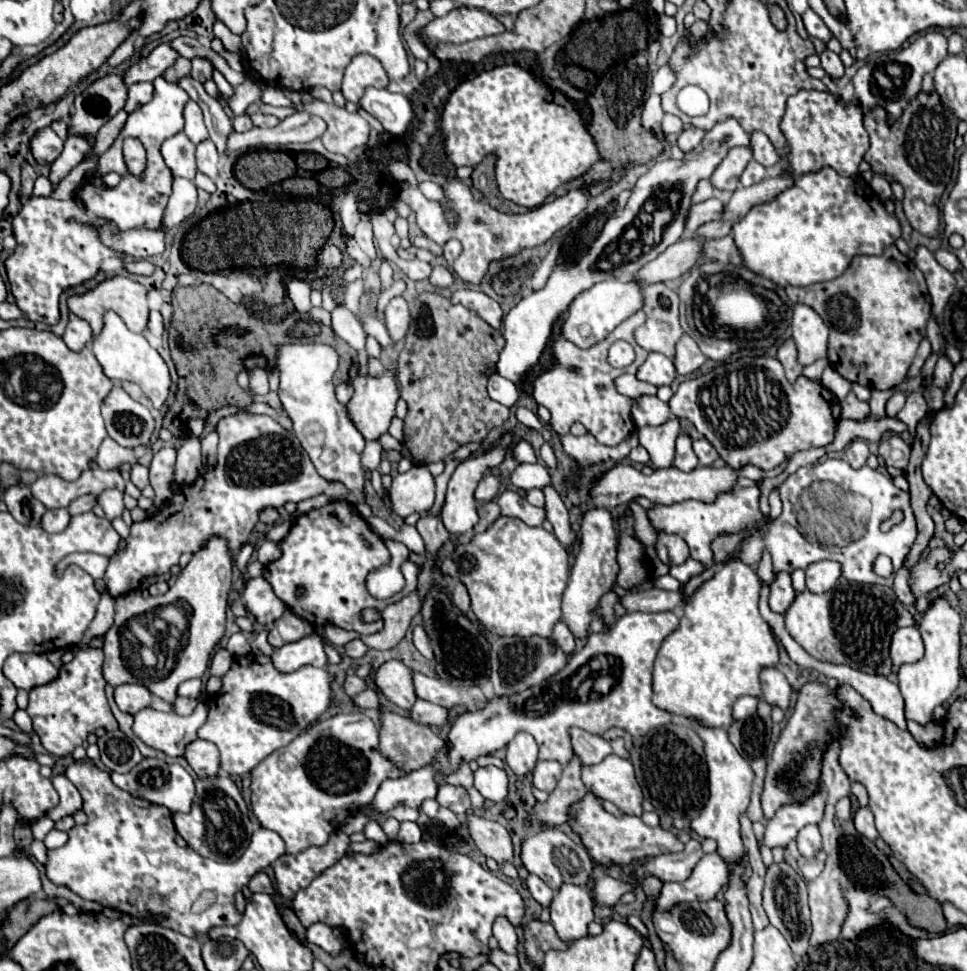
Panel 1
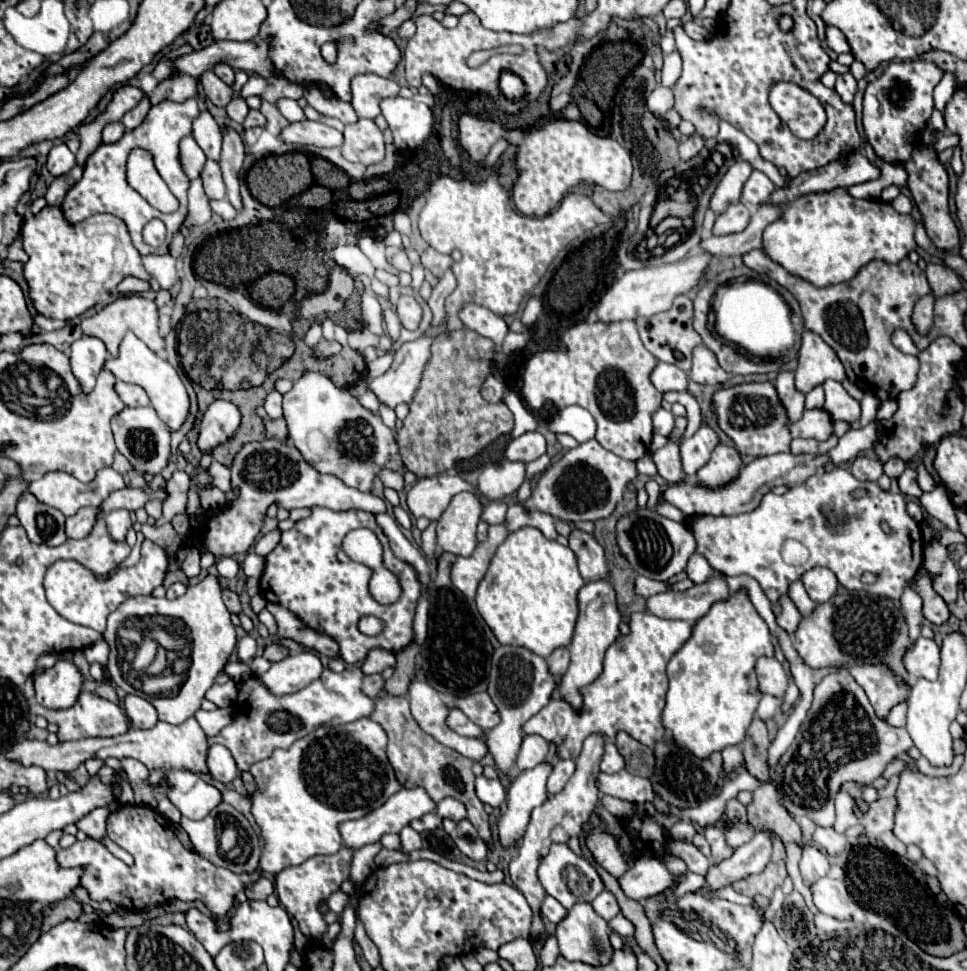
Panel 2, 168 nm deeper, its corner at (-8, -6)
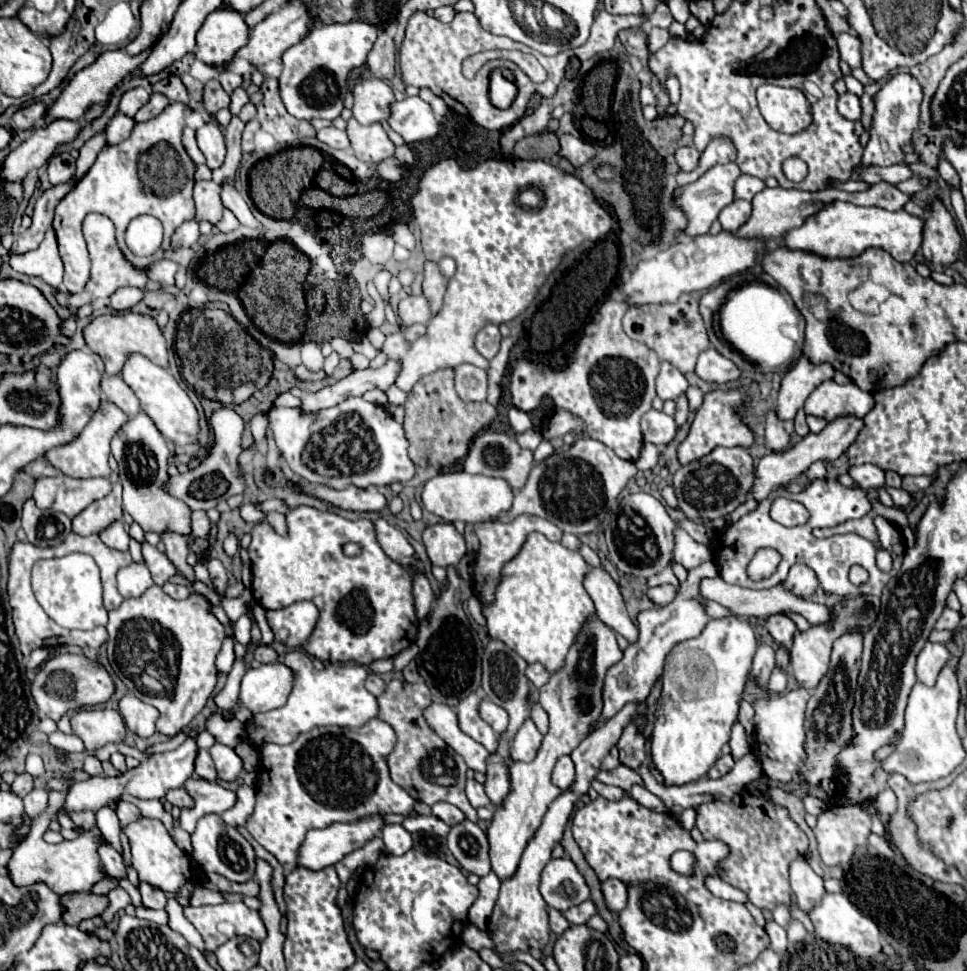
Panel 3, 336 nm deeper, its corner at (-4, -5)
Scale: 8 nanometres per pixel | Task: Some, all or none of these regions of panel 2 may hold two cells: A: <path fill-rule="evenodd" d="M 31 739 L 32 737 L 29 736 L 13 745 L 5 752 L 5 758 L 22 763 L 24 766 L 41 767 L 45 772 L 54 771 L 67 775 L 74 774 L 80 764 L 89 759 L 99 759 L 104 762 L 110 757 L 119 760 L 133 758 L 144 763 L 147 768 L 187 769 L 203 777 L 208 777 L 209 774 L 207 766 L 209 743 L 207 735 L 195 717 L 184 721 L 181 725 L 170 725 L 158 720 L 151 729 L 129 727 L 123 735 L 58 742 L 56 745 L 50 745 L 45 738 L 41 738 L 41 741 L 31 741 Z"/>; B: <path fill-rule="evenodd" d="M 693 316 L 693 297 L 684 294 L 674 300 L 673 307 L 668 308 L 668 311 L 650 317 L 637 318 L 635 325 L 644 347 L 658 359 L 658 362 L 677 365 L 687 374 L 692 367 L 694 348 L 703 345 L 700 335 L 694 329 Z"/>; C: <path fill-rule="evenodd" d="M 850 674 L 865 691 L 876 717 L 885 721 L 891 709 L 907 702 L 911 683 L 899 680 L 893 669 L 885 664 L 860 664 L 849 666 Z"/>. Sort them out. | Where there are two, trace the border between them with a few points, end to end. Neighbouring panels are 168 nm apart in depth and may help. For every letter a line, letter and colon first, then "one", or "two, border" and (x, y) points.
A: one
B: one
C: one

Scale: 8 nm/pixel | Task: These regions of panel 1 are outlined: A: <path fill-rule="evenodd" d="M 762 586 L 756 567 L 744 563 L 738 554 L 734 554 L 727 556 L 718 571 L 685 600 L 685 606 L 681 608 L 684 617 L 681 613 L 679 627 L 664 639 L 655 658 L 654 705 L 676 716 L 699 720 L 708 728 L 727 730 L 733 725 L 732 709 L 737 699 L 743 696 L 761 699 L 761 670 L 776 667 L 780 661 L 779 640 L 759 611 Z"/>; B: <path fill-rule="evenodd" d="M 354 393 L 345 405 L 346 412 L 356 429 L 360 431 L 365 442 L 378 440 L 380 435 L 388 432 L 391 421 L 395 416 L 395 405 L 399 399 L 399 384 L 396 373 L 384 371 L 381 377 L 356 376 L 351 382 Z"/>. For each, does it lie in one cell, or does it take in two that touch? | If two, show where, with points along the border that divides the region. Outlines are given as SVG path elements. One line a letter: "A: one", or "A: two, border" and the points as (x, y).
A: one
B: one

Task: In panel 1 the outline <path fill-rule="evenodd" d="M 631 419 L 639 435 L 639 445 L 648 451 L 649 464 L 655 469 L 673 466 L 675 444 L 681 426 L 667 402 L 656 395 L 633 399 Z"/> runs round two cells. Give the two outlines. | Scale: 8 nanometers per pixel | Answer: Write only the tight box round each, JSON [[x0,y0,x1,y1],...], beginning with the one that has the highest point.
[[631,395,673,430],[637,416,682,469]]

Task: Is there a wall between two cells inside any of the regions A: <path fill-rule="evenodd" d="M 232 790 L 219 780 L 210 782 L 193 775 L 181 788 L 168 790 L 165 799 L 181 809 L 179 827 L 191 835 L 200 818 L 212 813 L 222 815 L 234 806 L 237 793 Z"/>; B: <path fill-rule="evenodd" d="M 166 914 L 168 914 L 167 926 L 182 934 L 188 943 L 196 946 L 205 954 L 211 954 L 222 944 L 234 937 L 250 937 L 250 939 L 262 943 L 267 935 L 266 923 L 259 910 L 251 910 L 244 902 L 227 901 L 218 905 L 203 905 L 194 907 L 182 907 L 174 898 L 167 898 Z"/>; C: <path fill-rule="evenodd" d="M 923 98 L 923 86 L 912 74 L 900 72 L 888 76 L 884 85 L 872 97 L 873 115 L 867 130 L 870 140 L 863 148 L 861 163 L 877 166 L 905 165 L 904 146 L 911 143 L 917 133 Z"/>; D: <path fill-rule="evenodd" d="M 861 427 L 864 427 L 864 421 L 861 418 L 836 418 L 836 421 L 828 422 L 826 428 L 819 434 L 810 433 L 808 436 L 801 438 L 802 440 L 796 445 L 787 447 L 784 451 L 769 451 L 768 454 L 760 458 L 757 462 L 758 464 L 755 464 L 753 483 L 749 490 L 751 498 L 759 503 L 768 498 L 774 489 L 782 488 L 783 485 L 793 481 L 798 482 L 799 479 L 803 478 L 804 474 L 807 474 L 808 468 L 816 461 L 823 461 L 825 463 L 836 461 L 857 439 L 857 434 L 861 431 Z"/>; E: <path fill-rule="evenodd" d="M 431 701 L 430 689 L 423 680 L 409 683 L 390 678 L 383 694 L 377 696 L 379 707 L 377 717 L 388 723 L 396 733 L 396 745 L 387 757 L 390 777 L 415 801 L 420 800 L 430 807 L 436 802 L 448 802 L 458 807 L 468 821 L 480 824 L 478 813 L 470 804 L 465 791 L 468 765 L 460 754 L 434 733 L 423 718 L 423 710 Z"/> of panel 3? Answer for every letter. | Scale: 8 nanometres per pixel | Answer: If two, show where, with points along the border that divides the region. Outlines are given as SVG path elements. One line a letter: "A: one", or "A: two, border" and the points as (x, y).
A: two, border (181, 786), (191, 799), (191, 804), (181, 809)
B: two, border (183, 908), (183, 915), (200, 935), (205, 952)
C: one
D: one
E: one

